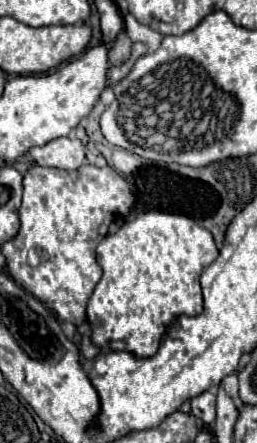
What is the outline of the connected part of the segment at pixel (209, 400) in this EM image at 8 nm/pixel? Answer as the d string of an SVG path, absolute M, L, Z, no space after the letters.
M204 391L202 395L194 397L192 401L192 415L198 419L204 419L206 425L210 425L216 419L216 395L210 391Z

